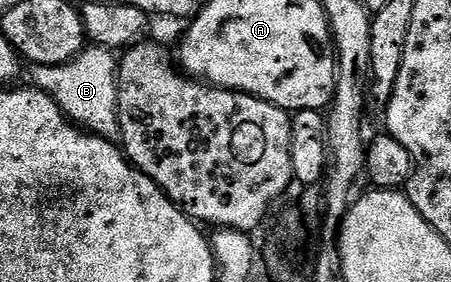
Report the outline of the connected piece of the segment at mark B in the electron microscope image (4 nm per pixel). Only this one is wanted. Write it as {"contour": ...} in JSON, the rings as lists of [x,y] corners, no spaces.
{"contour":[[[88,46],[70,62],[65,64],[38,64],[31,70],[33,71],[31,83],[44,91],[64,111],[65,116],[73,124],[94,136],[119,137],[118,60],[113,49]]]}

